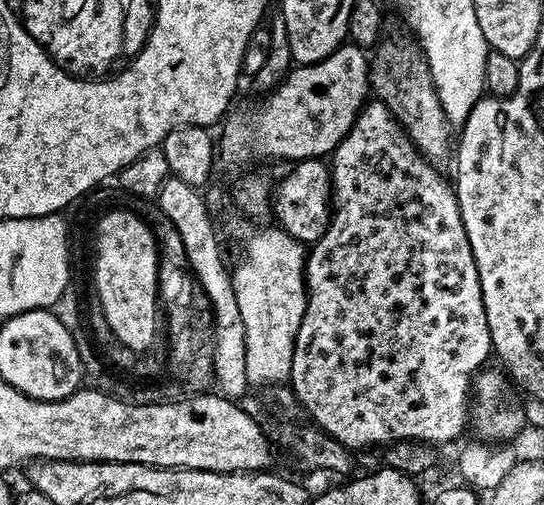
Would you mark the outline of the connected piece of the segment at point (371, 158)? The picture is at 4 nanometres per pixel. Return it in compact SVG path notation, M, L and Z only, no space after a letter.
M366 101L361 114L355 120L351 132L333 149L332 219L322 238L308 247L305 259L305 311L299 324L299 332L293 349L293 363L289 382L293 397L310 414L312 421L335 440L354 452L361 452L372 442L388 444L402 440L415 442L453 442L465 426L471 422L471 387L478 370L491 358L493 345L487 328L487 312L483 308L483 292L479 284L479 272L475 268L475 256L463 228L463 216L459 212L456 189L440 174L434 163L421 157L405 127L398 124L382 102Z

